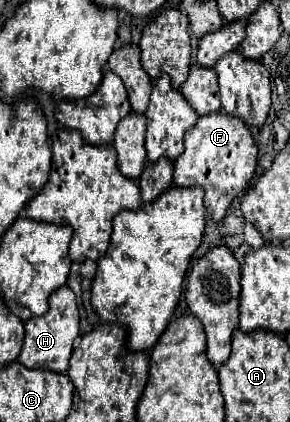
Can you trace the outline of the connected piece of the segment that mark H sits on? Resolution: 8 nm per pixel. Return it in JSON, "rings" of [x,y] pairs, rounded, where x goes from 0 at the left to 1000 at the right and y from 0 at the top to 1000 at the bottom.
{"rings":[[[210,680],[169,704],[169,737],[141,751],[114,751],[86,765],[86,808],[66,855],[100,874],[162,874],[190,884],[231,884],[252,836],[252,808],[272,799],[272,732],[259,694],[238,680]]]}

